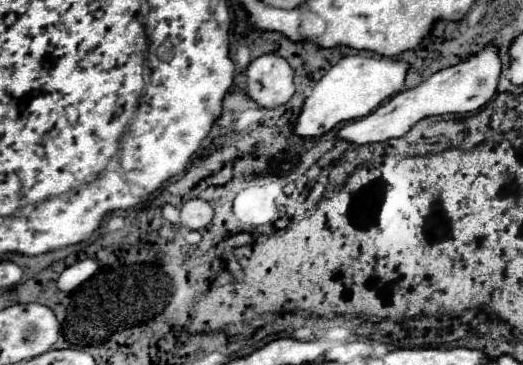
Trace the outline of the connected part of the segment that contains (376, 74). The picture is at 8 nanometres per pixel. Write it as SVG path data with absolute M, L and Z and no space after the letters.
M365 55L343 57L313 87L311 95L305 99L303 111L293 131L301 137L321 137L339 123L361 119L373 113L385 99L403 91L407 71L409 71L409 63L399 59L391 61L387 57L365 57Z

